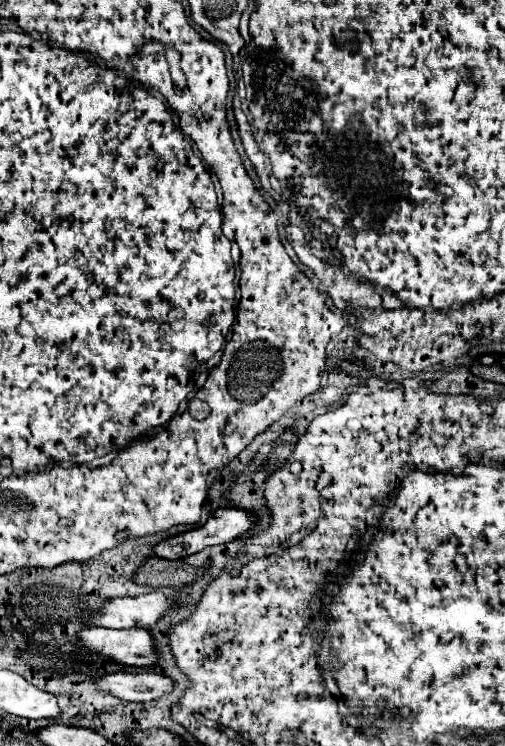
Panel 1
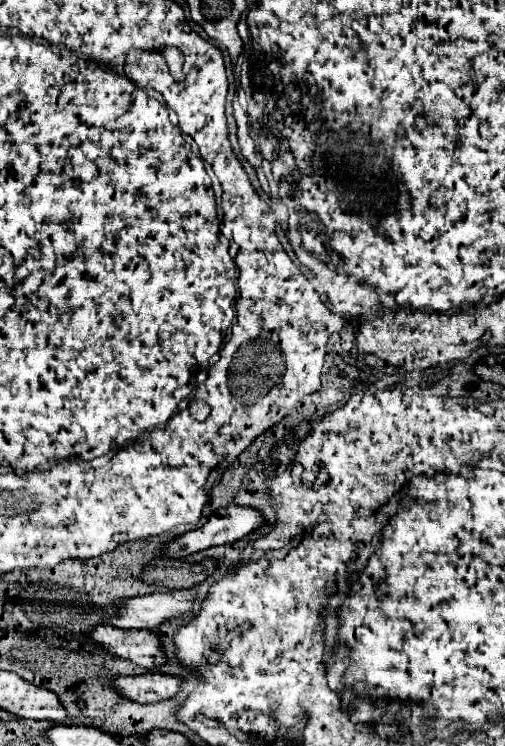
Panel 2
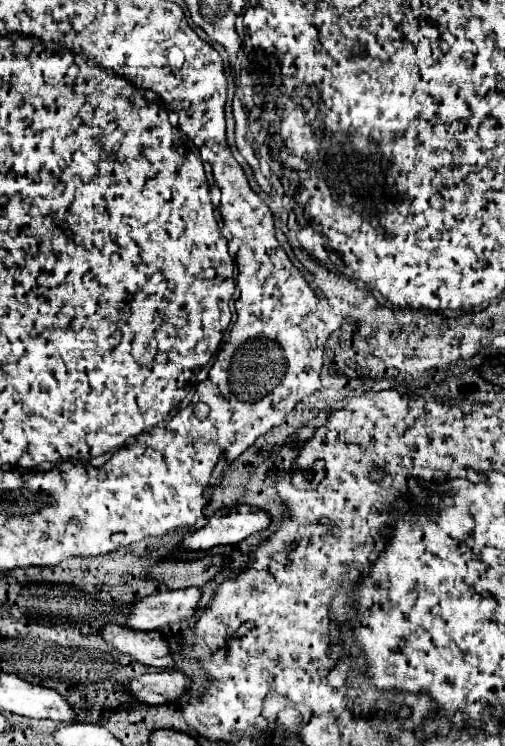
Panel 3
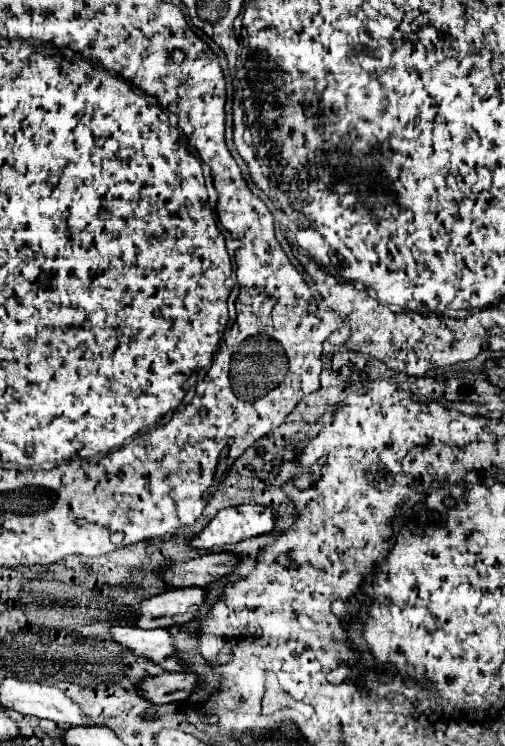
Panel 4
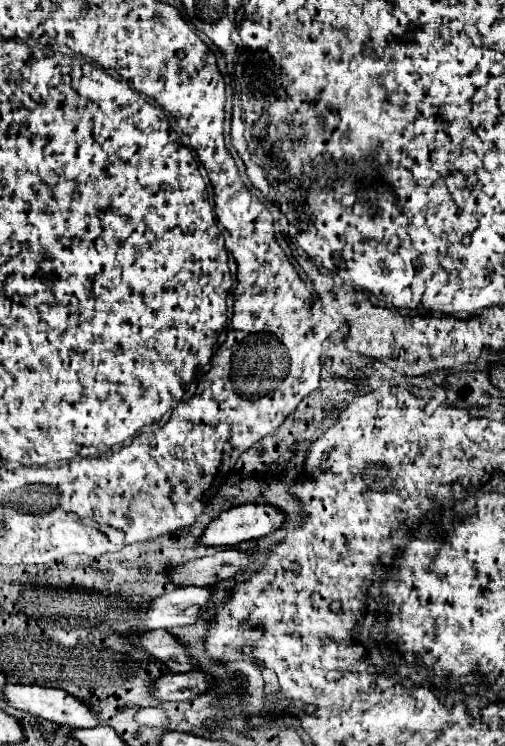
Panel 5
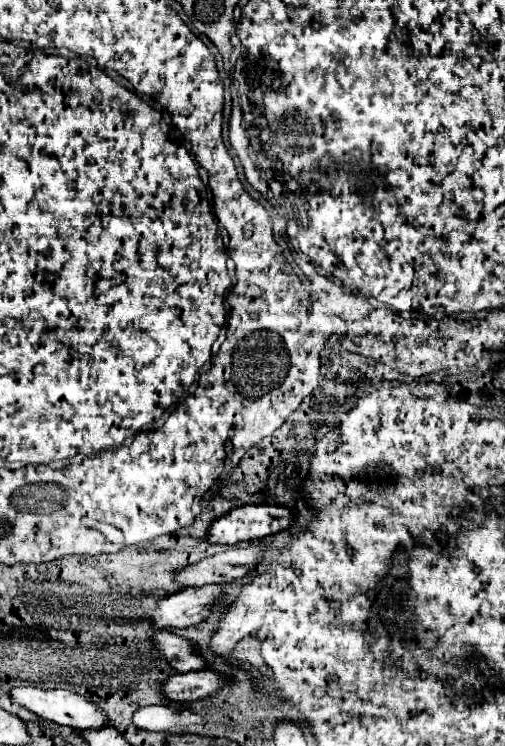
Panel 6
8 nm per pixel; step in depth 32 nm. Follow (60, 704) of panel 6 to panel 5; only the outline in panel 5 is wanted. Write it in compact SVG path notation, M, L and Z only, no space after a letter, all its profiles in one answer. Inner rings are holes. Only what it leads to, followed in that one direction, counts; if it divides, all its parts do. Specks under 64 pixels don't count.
M8 680L4 688L4 700L10 706L36 718L52 720L56 724L68 724L70 728L94 728L100 724L86 704L60 688L18 684Z

